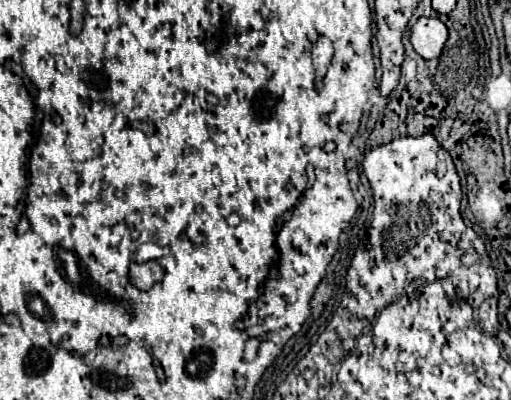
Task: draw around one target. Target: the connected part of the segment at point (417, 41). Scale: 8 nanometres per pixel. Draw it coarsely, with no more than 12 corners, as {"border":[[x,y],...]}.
{"border":[[418,18],[410,42],[424,60],[438,58],[448,30],[438,18]]}

